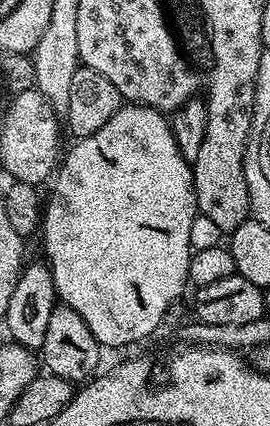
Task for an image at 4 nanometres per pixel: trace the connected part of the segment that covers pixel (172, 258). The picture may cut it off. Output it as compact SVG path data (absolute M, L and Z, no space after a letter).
M128 102L122 103L121 108L115 114L111 114L111 119L100 128L95 130L95 134L90 136L82 136L76 141L77 145L73 149L64 153L63 159L60 161L59 167L52 177L51 185L53 189L49 192L49 198L47 194L47 203L43 208L43 221L40 224L39 236L45 239L45 256L44 259L47 261L51 274L53 275L53 281L55 282L55 290L57 291L57 299L64 307L75 310L83 322L87 322L87 326L91 329L91 334L95 334L95 338L103 345L106 349L109 348L121 348L124 344L133 344L136 340L141 340L144 336L149 336L157 327L161 324L161 319L169 312L169 307L176 302L181 296L181 291L187 288L189 284L189 257L191 255L191 247L189 243L193 240L193 223L199 220L199 213L197 210L197 195L193 193L193 166L190 161L183 158L183 154L179 154L179 146L175 146L175 138L173 137L173 125L167 119L166 113L156 109L149 108L146 104L131 104Z

